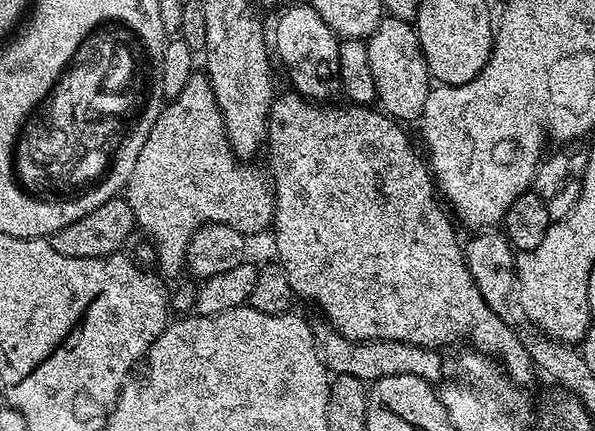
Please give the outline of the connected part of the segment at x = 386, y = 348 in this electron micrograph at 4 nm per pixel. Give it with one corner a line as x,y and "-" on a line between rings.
327,325
315,328
315,340
326,368
333,374
348,374
361,381
373,383
388,375
412,374
420,378
437,381
442,373
444,361
441,352
435,349
422,348
419,345
392,341
350,341

